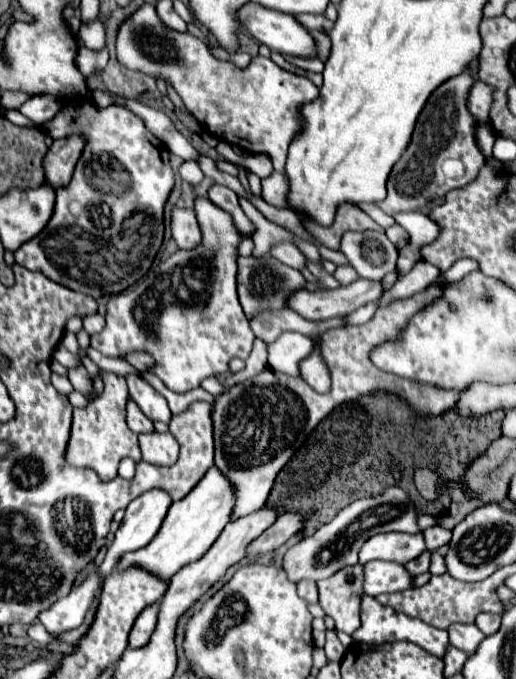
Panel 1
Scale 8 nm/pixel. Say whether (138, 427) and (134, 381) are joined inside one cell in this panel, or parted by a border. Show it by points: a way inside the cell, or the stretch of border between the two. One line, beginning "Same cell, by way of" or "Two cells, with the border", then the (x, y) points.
Two cells, with the border (129, 397), (133, 398), (141, 406), (143, 413), (154, 422)

